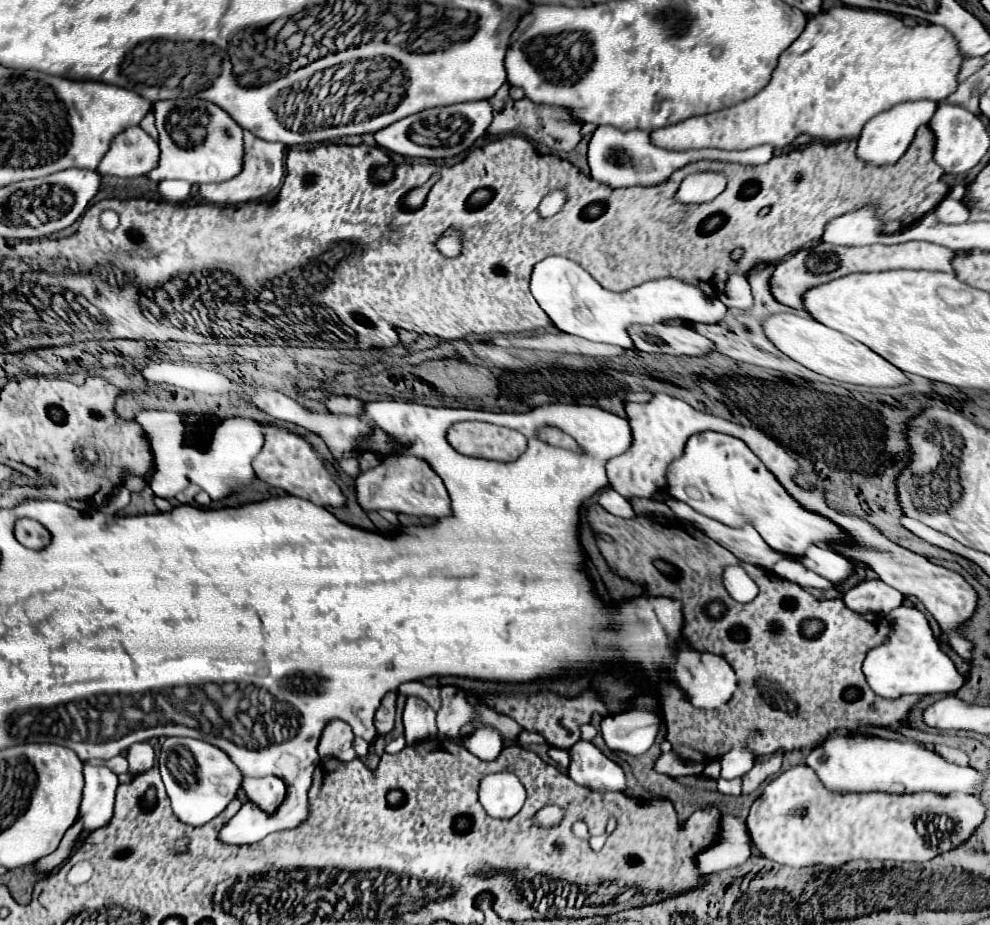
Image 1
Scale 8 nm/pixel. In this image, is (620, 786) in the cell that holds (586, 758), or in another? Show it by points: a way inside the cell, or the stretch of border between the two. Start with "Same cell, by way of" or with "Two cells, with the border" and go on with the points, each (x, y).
Same cell, by way of (588, 771)

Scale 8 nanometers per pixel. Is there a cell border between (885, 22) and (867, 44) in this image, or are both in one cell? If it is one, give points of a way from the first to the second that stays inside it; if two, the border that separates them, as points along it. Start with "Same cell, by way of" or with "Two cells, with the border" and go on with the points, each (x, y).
Same cell, by way of (861, 41)

